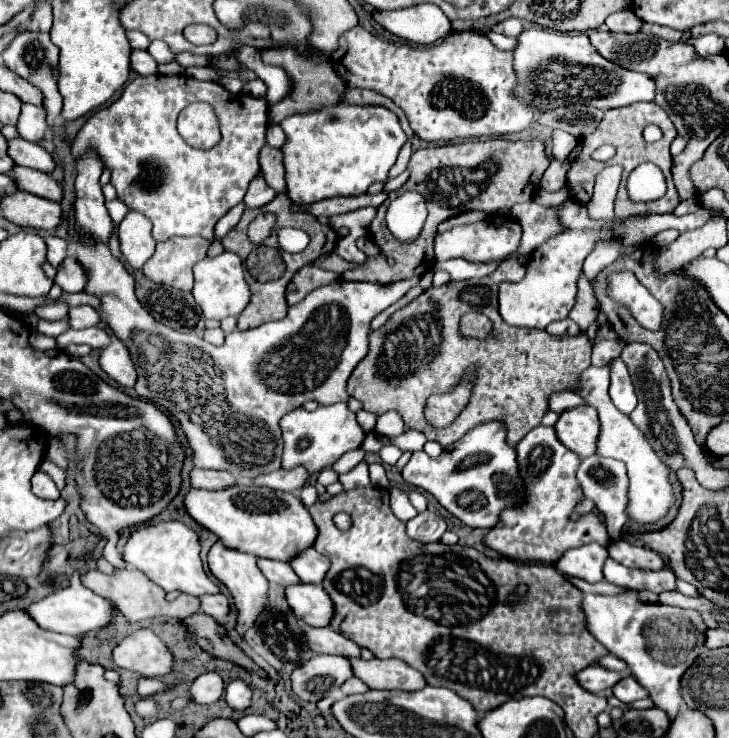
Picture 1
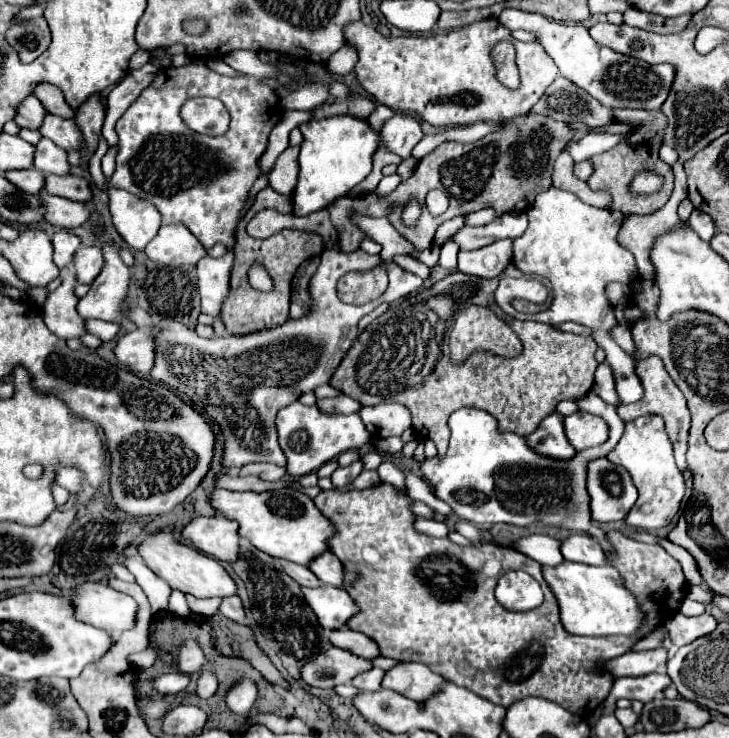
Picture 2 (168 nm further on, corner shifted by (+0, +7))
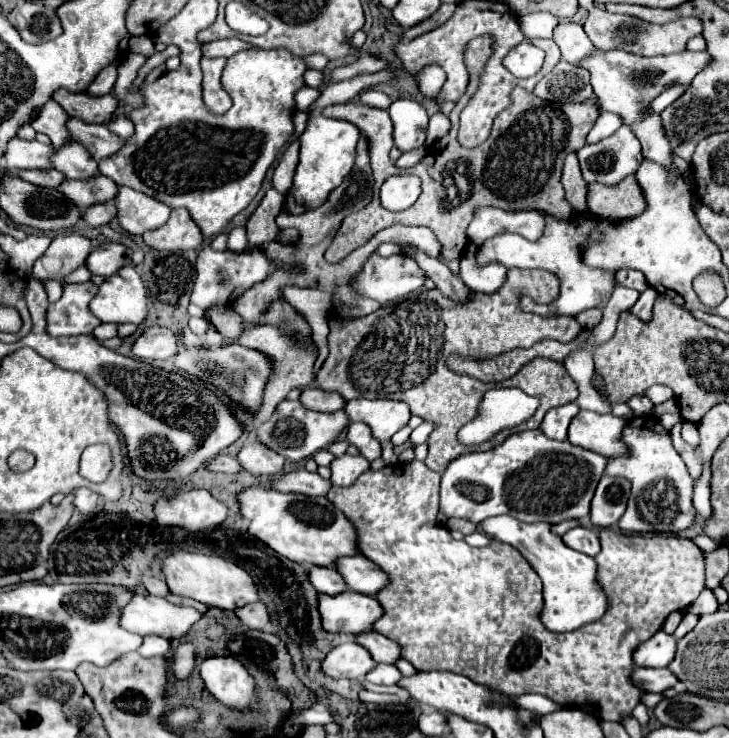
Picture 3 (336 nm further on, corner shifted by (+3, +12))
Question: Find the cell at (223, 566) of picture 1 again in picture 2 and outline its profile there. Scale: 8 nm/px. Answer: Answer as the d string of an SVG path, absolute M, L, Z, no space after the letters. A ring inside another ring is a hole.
M217 515L217 517L193 519L183 529L183 535L191 539L193 547L219 561L237 563L241 559L237 523L229 521L227 517Z

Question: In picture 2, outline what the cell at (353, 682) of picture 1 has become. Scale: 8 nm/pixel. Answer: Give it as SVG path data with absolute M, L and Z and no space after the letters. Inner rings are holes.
M373 667L373 669L365 671L365 673L359 673L351 683L357 689L361 689L361 691L377 691L377 689L381 689L381 677L383 677L383 673L385 673L383 669Z

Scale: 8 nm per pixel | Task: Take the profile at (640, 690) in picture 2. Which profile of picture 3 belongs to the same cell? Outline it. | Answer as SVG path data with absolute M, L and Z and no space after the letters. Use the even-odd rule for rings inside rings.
M636 668L632 680L640 686L646 688L646 692L664 692L672 686L676 686L678 678L668 670L668 668Z

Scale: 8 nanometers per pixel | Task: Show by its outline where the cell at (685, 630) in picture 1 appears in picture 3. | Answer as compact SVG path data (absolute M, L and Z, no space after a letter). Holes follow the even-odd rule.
M494 516L490 520L482 522L482 530L498 542L514 546L536 570L536 574L544 582L544 606L540 610L540 622L552 630L552 632L570 632L578 630L580 626L598 620L606 608L606 596L602 588L598 588L596 582L596 562L594 558L576 552L568 548L558 534L554 534L552 524L546 522L536 522L536 524L526 524L520 522L512 516Z

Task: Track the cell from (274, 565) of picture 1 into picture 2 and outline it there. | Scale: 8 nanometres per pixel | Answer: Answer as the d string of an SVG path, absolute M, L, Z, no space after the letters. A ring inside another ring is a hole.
M289 561L289 563L285 563L285 573L289 573L289 577L293 577L303 587L317 587L317 585L321 585L321 581L305 565L297 565L297 563Z

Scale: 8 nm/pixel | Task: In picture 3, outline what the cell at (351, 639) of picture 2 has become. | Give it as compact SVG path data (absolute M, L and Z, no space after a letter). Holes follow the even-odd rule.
M370 632L370 636L356 636L356 642L362 644L376 662L384 662L384 664L396 664L402 658L402 648L400 644L396 644L394 640L378 634L378 632Z

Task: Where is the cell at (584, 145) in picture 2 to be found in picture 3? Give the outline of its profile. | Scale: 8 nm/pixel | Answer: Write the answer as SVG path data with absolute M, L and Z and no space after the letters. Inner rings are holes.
M602 112L600 118L596 120L594 128L590 130L590 134L588 134L586 140L590 144L596 144L598 140L604 140L606 136L612 136L620 126L622 126L622 120L618 120L618 116L610 114L610 112Z

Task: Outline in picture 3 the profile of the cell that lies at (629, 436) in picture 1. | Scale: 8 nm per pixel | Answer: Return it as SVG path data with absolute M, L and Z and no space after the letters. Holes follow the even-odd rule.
M640 416L640 418L634 418L628 422L628 426L624 428L622 440L630 448L630 456L608 460L608 468L606 468L606 474L624 476L632 482L632 494L628 500L628 508L626 508L624 516L620 518L618 526L624 532L636 532L636 534L648 534L648 532L652 532L652 534L676 534L676 532L682 532L686 528L692 528L696 524L696 508L692 504L694 478L688 474L688 468L686 468L682 456L678 452L674 452L670 434L660 426L660 422L656 418Z

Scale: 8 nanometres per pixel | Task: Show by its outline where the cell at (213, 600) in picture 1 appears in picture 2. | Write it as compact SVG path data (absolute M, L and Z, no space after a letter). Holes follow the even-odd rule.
M231 595L231 597L225 597L221 601L221 607L219 607L219 613L225 615L227 619L233 619L233 621L243 621L245 619L245 611L243 611L243 603L237 595Z

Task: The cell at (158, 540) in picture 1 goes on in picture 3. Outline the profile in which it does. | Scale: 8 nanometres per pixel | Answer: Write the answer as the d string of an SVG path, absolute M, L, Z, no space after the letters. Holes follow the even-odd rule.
M178 550L162 560L164 580L172 594L194 598L210 608L236 610L252 602L260 602L256 580L238 564L228 562L216 554L198 554L188 550Z

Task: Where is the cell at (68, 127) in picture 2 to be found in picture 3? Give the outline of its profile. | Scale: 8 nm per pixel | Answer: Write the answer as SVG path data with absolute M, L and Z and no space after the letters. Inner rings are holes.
M70 118L70 132L74 132L74 136L78 136L78 142L84 148L88 148L90 156L94 156L94 160L98 160L98 162L120 152L128 142L126 138L120 138L114 132L110 132L106 126L86 124L78 118Z

